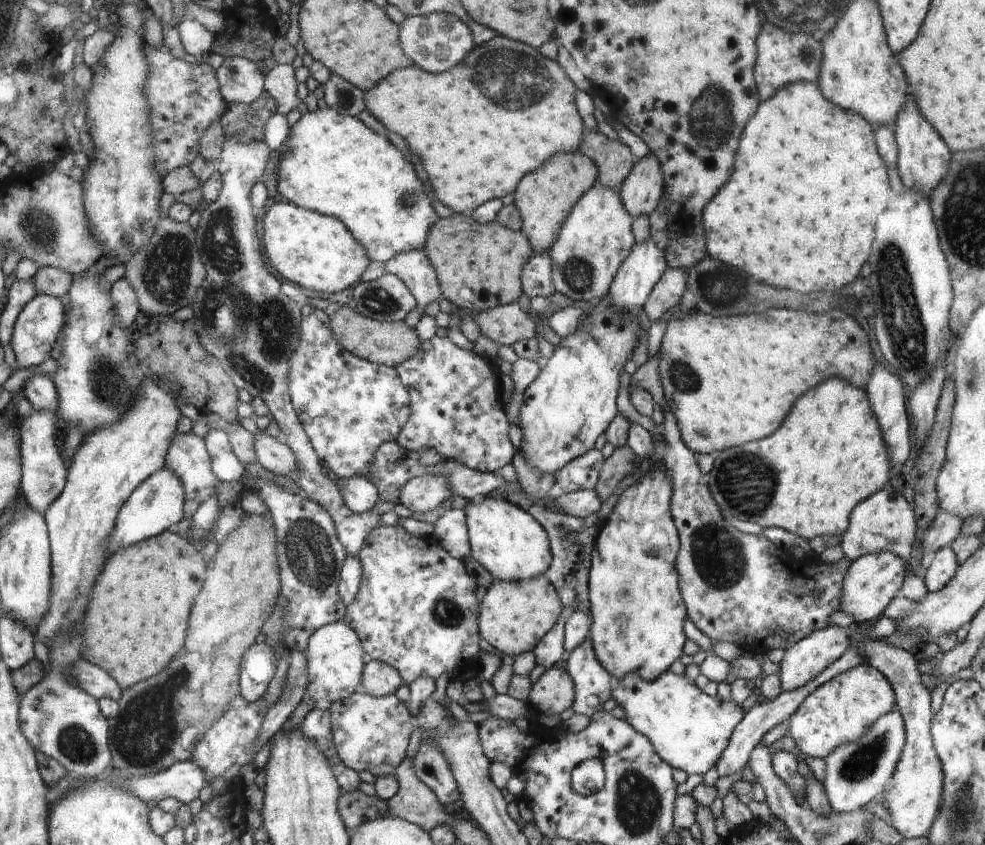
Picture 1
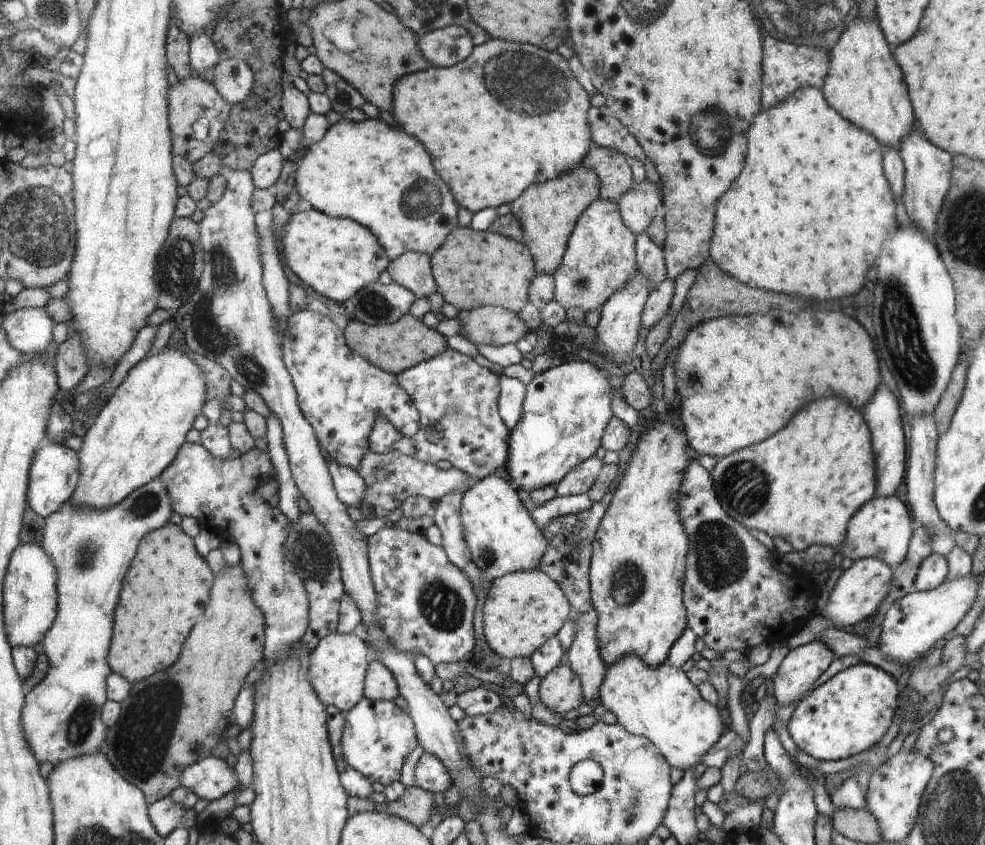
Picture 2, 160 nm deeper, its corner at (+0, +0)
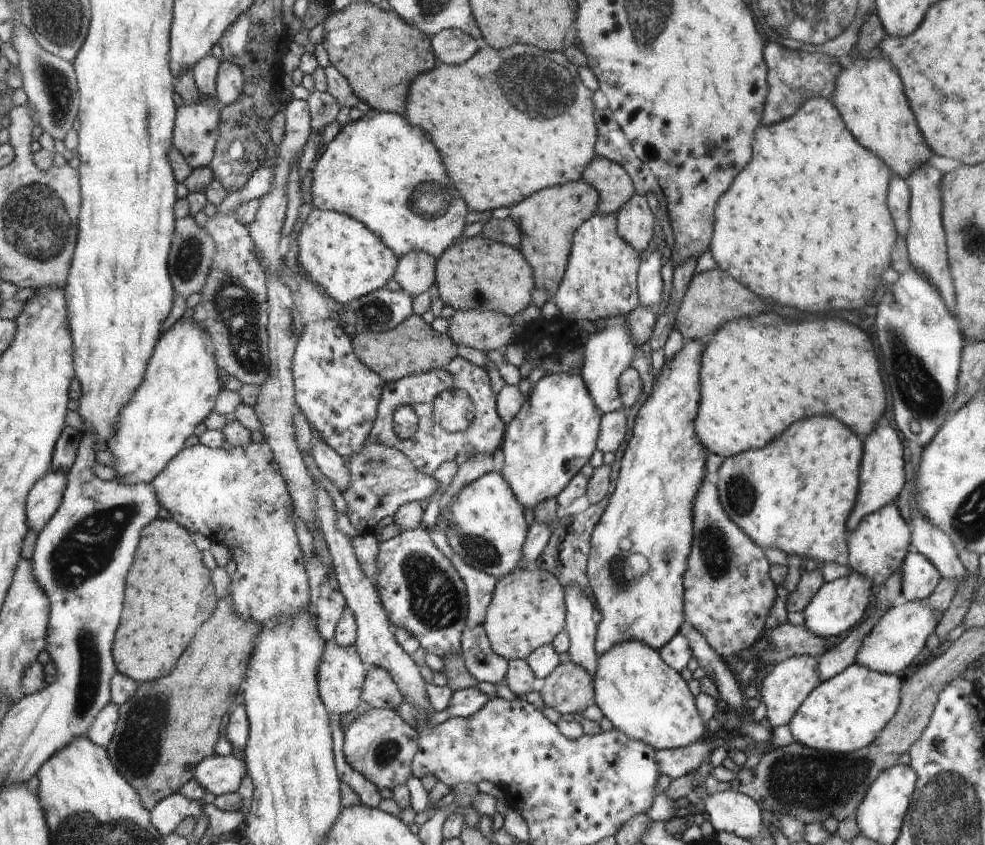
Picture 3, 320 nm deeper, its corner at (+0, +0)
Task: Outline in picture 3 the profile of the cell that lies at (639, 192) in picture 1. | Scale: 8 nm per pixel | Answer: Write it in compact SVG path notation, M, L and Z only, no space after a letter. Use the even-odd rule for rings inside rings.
M634 194L626 204L621 206L615 215L617 219L617 233L621 235L624 242L629 243L638 253L646 250L650 240L652 240L652 234L654 234L654 216L652 216L652 210L646 204L646 196Z

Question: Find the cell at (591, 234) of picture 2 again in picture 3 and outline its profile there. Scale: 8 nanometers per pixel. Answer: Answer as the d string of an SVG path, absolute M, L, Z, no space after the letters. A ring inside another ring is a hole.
M598 212L594 214L573 234L568 268L565 270L561 286L553 300L560 310L562 318L576 322L580 322L580 320L593 322L600 318L628 316L640 305L640 295L637 293L638 266L641 266L638 252L629 243L624 242L621 235L617 233L616 215L602 215Z

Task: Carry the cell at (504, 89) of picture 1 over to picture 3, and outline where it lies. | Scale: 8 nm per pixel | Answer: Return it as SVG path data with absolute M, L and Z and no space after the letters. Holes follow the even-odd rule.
M482 43L478 53L464 64L440 63L431 71L418 75L418 78L414 80L414 94L410 94L410 102L407 104L404 116L411 125L422 126L422 130L426 130L430 134L430 138L434 138L434 142L438 142L438 150L442 150L442 158L446 158L445 166L450 166L449 177L454 178L454 186L461 192L471 211L488 213L496 208L510 208L510 206L513 208L539 190L580 181L596 156L596 142L599 132L595 122L592 92L580 82L578 69L566 60L564 54L540 52L534 46L522 46L522 44L510 46L510 50L494 50L488 44Z

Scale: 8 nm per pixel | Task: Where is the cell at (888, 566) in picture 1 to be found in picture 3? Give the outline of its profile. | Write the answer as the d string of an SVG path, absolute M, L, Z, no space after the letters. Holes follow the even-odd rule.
M852 570L849 574L829 583L824 583L810 600L810 604L803 610L805 627L808 627L816 636L823 639L830 636L840 636L854 628L854 624L864 616L868 608L868 594L870 594L870 579Z

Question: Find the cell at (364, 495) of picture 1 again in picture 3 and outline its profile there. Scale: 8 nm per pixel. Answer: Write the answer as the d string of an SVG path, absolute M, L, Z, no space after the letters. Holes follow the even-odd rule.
M314 436L311 446L311 455L320 468L322 474L332 480L343 494L343 490L348 488L351 483L351 474L345 467L344 458L342 458L333 448L330 448L326 442Z

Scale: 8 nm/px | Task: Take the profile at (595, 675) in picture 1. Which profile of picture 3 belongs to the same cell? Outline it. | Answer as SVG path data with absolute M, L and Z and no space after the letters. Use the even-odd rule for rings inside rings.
M576 585L565 587L567 610L565 631L569 636L571 661L578 663L595 675L598 655L595 651L597 624L594 623L594 608L583 590Z

